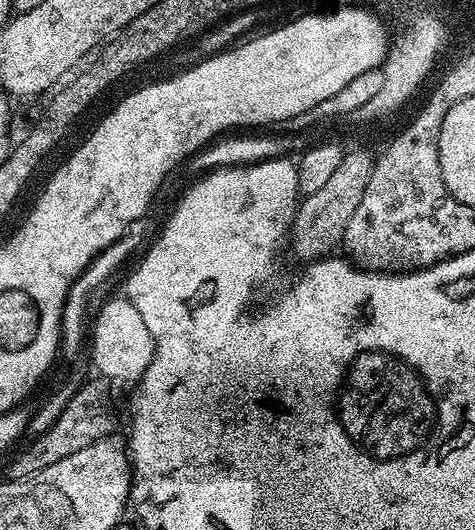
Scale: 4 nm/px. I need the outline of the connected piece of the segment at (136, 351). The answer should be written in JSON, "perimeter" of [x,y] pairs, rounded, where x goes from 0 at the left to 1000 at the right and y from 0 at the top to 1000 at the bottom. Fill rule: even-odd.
{"perimeter":[[[232,564],[206,587],[198,602],[198,647],[194,640],[194,681],[208,709],[225,717],[276,715],[288,719],[312,696],[324,672],[324,638],[303,613],[303,598],[286,591],[272,564]]]}

